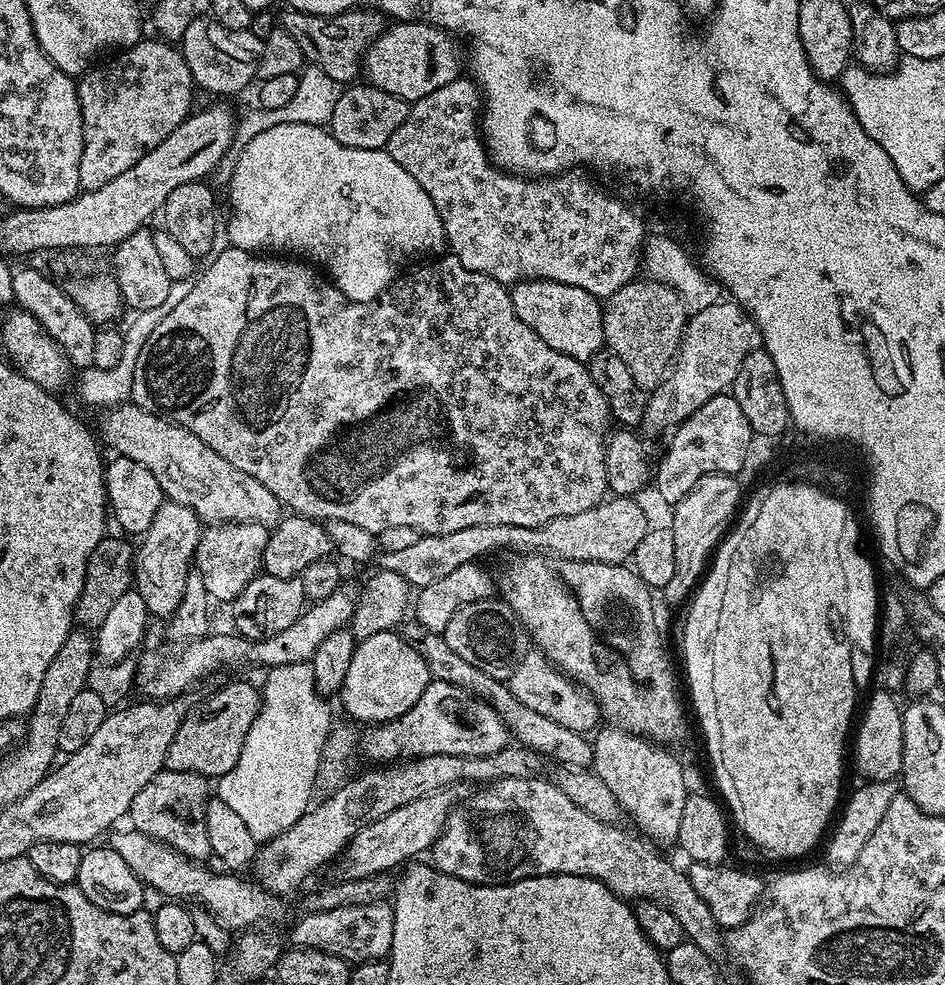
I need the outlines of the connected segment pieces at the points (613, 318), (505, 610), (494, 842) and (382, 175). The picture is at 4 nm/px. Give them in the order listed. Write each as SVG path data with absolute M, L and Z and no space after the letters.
M637 278L607 296L602 307L602 330L607 351L622 358L640 388L653 390L667 376L683 340L690 317L683 298L662 282Z
M496 599L479 600L462 606L456 611L454 618L450 618L442 635L450 650L456 651L463 660L478 666L478 670L490 674L496 680L507 681L518 662L522 662L524 655L530 650L530 635L506 600Z
M502 778L476 791L480 792L474 793L469 800L467 797L453 808L443 834L430 849L431 863L440 871L471 884L513 884L531 876L589 876L591 880L605 884L615 896L623 900L653 900L658 902L658 906L666 906L666 910L670 910L670 914L682 922L685 937L696 944L698 950L705 952L714 961L719 961L720 955L725 955L725 933L714 914L710 914L710 906L706 906L706 902L702 902L702 898L694 891L694 886L690 886L687 871L663 860L655 852L657 849L645 843L639 835L631 836L616 824L590 818L586 810L574 806L574 802L570 802L570 798L566 798L566 794L562 794L562 790L558 790L558 786L554 786L548 778Z
M298 122L279 124L270 126L270 130L262 130L262 134L250 138L250 142L246 147L239 149L238 155L235 157L232 165L232 180L227 184L226 192L228 192L229 202L232 203L232 217L228 220L227 241L231 247L241 248L253 254L267 253L269 251L267 248L281 248L284 251L281 253L303 258L305 261L319 266L331 277L336 288L342 290L342 294L346 294L346 298L350 298L354 302L370 302L374 298L378 298L387 290L393 280L413 262L419 261L421 258L439 257L446 248L444 223L430 194L426 194L426 190L422 190L422 186L418 186L418 182L414 182L414 178L410 178L410 174L406 174L406 170L402 170L402 166L398 166L398 162L394 162L394 158L390 158L388 151L378 148L358 150L350 146L342 146L342 142L338 142L327 127L318 124L299 124Z

